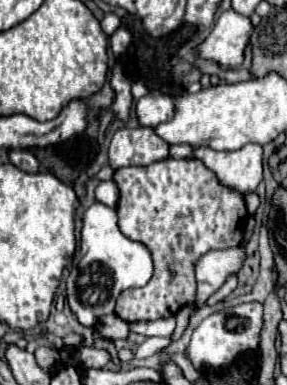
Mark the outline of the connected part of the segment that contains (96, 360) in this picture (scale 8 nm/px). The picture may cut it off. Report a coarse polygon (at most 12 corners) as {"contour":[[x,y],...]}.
{"contour":[[82,347],[82,367],[102,369],[110,355],[104,349]]}

